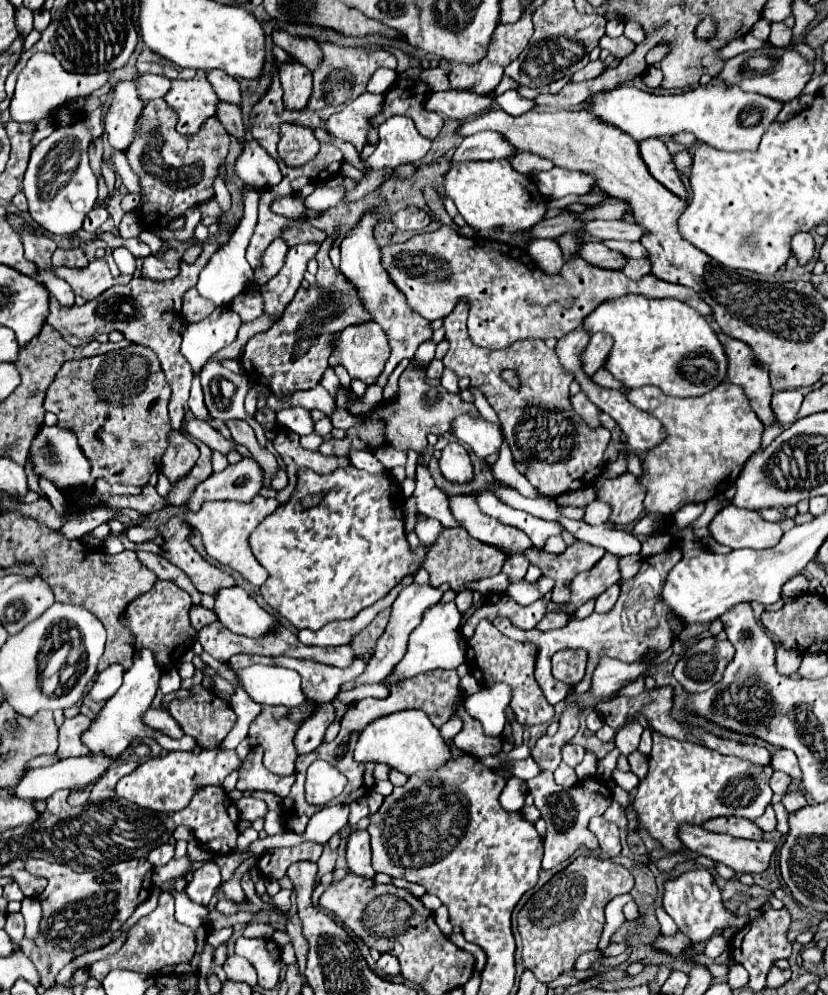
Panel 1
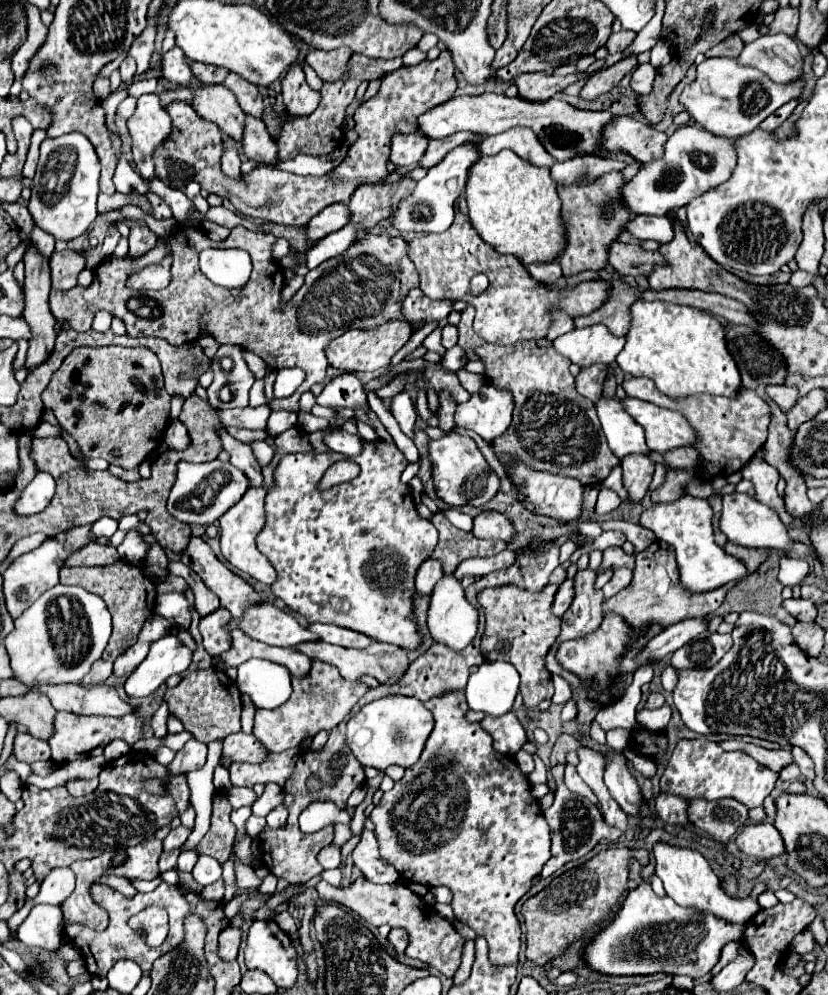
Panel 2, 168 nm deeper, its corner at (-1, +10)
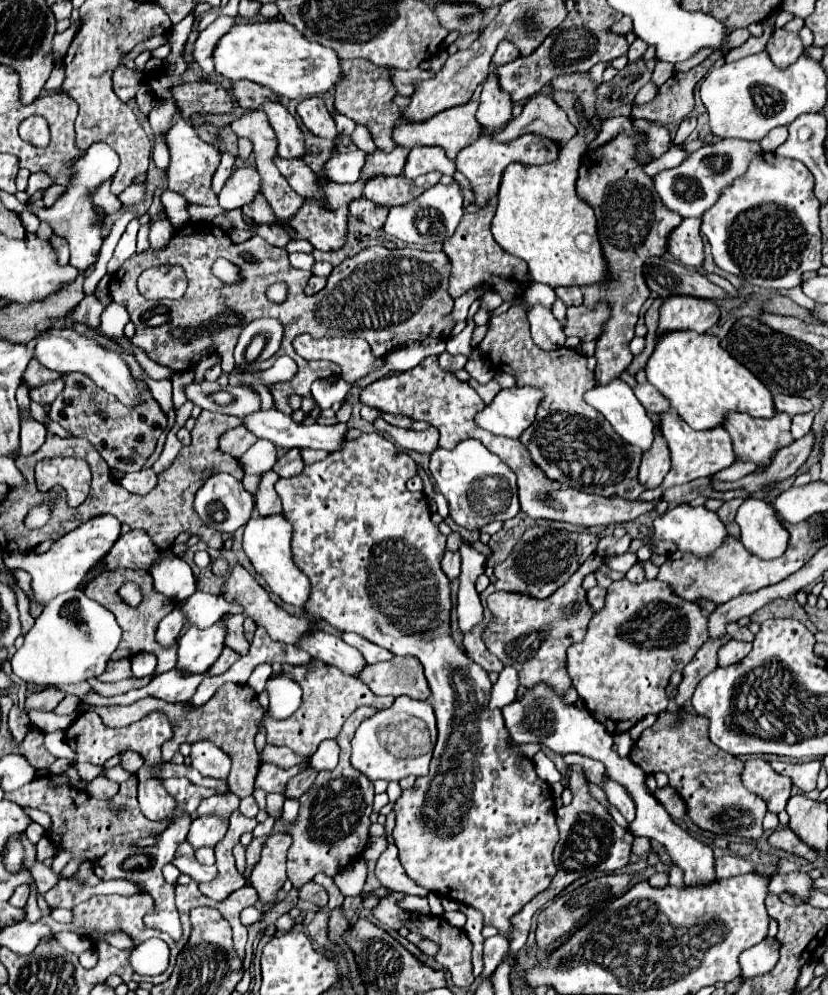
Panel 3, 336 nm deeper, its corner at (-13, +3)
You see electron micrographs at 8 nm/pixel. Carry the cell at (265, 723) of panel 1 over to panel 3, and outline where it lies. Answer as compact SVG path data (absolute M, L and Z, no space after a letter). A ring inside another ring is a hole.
M313 661L313 665L309 665L309 667L285 665L283 669L285 669L285 673L293 675L293 679L301 685L303 705L289 719L275 721L271 717L263 717L261 723L267 729L267 743L285 745L301 757L311 757L323 739L335 739L339 735L343 723L347 721L347 717L357 707L371 705L377 709L387 709L393 705L393 697L379 697L379 695L371 693L363 681L349 677L349 675L337 671L337 667L329 667L327 663L321 663L321 661Z

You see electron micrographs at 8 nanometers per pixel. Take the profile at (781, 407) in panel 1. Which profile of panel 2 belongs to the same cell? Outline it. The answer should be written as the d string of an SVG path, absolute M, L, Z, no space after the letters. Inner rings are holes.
M783 384L783 386L767 386L767 396L769 396L783 412L791 410L791 408L797 404L797 400L799 400L797 388L795 388L795 386L787 386L787 384Z

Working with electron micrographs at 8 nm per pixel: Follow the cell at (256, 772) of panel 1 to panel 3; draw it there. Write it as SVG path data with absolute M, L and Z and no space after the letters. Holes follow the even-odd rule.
M261 765L257 779L255 779L255 789L263 789L265 793L283 793L289 779L299 775L303 769L305 769L305 765L297 765L297 767L291 767L291 769Z

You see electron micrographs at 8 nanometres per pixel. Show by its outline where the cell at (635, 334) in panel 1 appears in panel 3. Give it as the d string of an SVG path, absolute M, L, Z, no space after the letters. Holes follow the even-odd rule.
M667 331L657 335L655 349L643 371L647 381L671 401L671 409L697 431L719 427L727 411L741 411L753 417L773 417L775 413L769 389L735 361L721 347L719 337L711 333Z

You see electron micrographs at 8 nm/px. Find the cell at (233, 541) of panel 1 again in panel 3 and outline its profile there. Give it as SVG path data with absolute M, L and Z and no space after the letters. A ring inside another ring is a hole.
M283 515L251 517L245 525L245 531L243 531L243 551L249 557L255 571L267 581L267 585L271 587L271 591L275 595L279 595L285 603L303 607L311 587L309 587L309 579L293 563L291 545L289 545L291 543L291 533L293 533L293 527Z

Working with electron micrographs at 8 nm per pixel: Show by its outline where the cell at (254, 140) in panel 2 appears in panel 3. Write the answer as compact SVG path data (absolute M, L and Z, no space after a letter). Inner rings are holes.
M275 155L273 163L277 165L279 173L287 179L287 183L293 187L293 191L297 191L301 197L323 199L315 183L315 173L301 159L281 159L279 155Z

